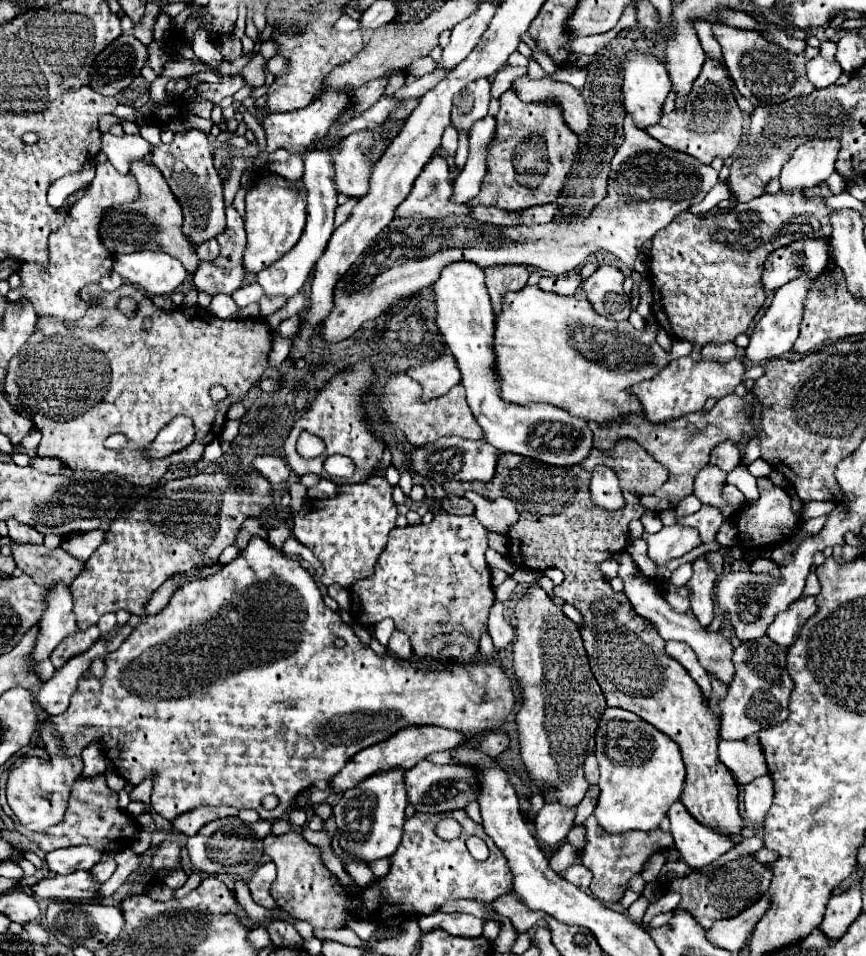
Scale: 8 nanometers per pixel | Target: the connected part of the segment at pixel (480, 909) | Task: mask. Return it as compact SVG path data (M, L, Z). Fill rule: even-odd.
M448 901L444 903L440 909L436 911L442 911L442 913L454 913L454 911L460 911L460 913L472 913L472 915L478 915L478 917L486 917L490 913L494 913L492 905L480 905L476 901Z

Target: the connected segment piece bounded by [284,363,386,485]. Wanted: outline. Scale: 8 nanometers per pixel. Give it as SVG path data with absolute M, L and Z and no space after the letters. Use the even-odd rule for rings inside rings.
M358 363L354 365L354 369L350 371L344 371L340 375L336 375L316 397L316 401L312 403L312 407L308 409L306 415L302 415L302 419L296 421L294 429L290 431L288 439L284 441L284 453L286 453L286 461L290 465L290 469L296 473L296 475L306 475L306 473L316 473L320 475L322 479L328 479L328 481L334 481L336 485L342 483L342 477L332 477L324 471L324 461L326 457L330 455L346 455L352 459L352 463L356 465L356 471L352 477L346 479L346 483L358 483L358 481L364 481L370 471L374 469L374 465L382 459L382 453L384 453L384 443L374 437L368 429L368 423L364 421L364 411L362 411L362 397L364 397L364 391L376 381L376 375L370 371L370 365L368 363ZM302 431L308 431L316 437L320 437L326 445L326 451L316 457L316 459L304 459L298 455L296 451L296 441L300 437Z

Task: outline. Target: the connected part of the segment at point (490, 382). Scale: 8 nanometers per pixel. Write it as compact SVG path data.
M468 261L446 265L440 271L440 279L432 285L436 301L436 323L438 329L456 357L462 373L462 385L466 387L468 405L484 429L484 437L498 451L524 455L546 465L574 467L580 465L594 447L594 435L588 421L572 417L570 413L556 409L548 403L526 403L510 405L500 401L500 385L494 371L494 311L484 285L484 271Z

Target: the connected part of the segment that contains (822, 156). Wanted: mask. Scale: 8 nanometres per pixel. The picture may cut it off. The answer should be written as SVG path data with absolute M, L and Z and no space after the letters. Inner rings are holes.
M814 139L800 145L784 165L780 183L784 191L804 191L824 183L834 173L834 163L840 151L840 139Z

